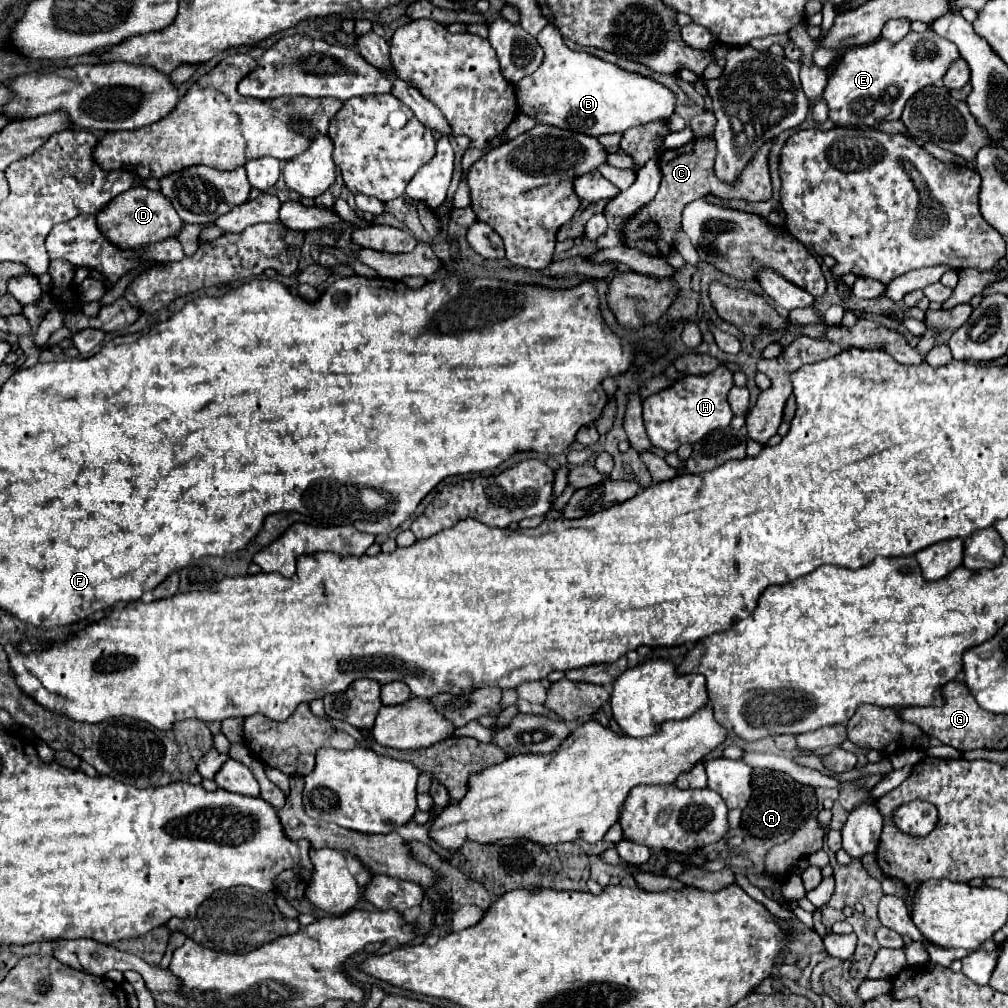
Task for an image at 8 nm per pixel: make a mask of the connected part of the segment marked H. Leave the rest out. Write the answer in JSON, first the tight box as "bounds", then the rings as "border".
{"bounds":[643,366,733,452],"border":[[[717,366],[713,372],[703,376],[683,376],[673,386],[651,394],[643,400],[643,420],[647,436],[655,448],[675,452],[683,444],[695,444],[707,432],[715,428],[727,428],[733,412],[727,402],[727,392],[733,386],[733,372],[725,366]]]}

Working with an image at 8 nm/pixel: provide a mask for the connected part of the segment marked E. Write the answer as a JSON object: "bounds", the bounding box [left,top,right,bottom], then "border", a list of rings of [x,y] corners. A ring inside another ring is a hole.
{"bounds":[823,30,959,126],"border":[[[927,30],[923,34],[909,32],[903,40],[891,44],[889,40],[875,40],[867,46],[857,46],[845,50],[841,56],[835,72],[829,76],[829,82],[823,90],[823,100],[829,106],[829,120],[835,126],[877,126],[879,122],[891,122],[899,120],[901,112],[905,108],[905,102],[921,88],[935,84],[943,78],[947,68],[953,60],[959,58],[959,52],[953,42],[947,42],[945,38],[937,36],[933,30]]]}

